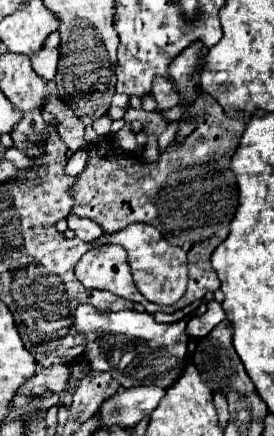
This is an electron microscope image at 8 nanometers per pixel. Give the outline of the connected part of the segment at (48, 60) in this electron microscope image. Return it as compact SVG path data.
M53 32L49 36L49 40L45 42L45 48L41 52L37 52L37 56L33 56L33 60L31 60L35 72L45 80L55 78L57 62L59 62L59 44L61 44L61 36L59 36L59 32Z

